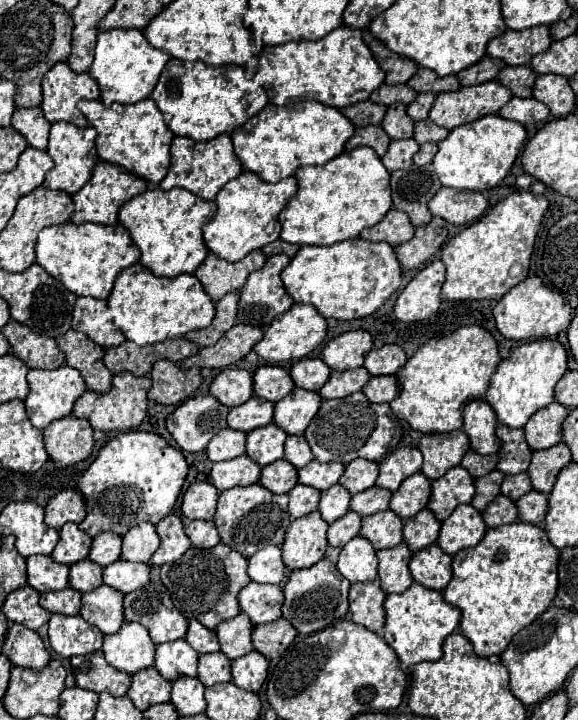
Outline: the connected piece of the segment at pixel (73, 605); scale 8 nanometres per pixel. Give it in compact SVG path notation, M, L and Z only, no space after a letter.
M70 586L58 592L46 592L40 596L40 606L46 608L50 614L62 616L76 616L80 612L80 598L82 594Z

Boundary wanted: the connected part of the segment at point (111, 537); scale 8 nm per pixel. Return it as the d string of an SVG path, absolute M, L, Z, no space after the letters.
M114 532L98 534L92 542L88 558L92 562L98 562L100 566L108 566L120 558L120 546L122 546L122 538L118 534Z

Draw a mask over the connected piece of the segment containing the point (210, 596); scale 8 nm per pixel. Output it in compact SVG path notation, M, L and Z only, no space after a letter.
M220 542L208 550L190 548L178 562L164 564L160 568L160 578L170 592L174 606L184 614L186 620L198 620L202 626L214 630L220 622L240 614L236 596L240 588L250 582L246 566L248 560L242 554Z

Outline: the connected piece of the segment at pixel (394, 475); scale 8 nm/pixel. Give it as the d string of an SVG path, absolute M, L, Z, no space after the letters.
M396 448L392 450L380 464L380 474L376 478L376 486L394 492L400 482L422 468L422 454L418 448Z

